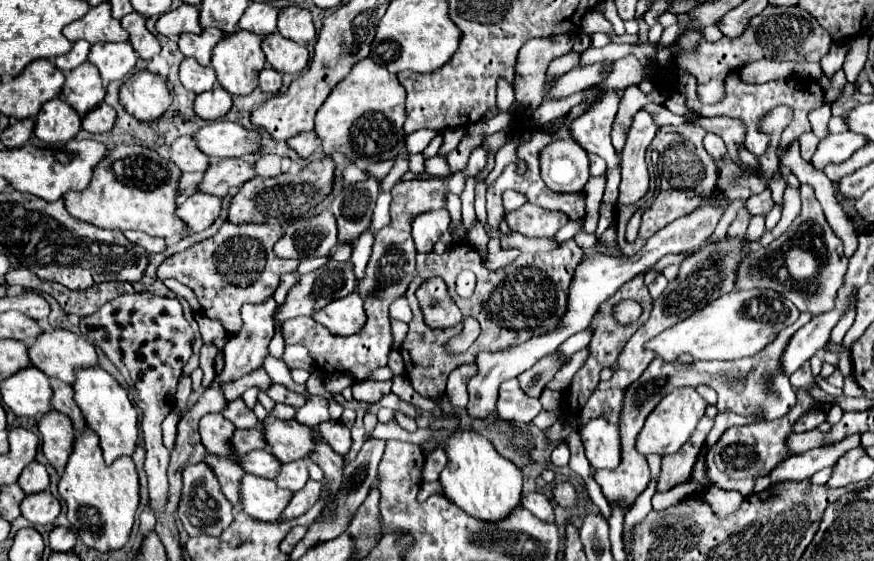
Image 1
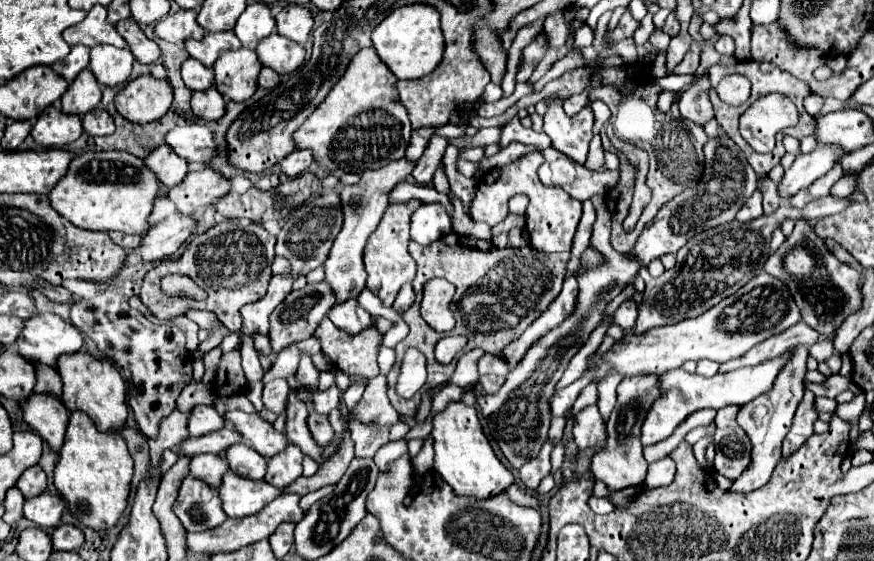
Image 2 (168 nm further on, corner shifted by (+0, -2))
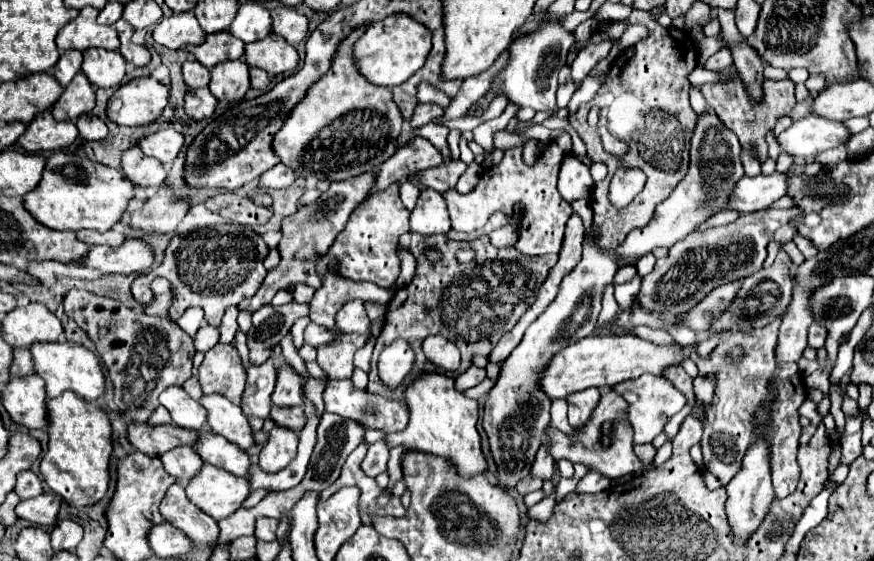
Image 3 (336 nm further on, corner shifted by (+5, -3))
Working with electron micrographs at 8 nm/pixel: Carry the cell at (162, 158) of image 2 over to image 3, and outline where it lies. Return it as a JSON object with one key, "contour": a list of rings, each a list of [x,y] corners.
{"contour":[[[131,147],[123,153],[121,169],[127,175],[127,179],[131,179],[131,183],[143,187],[161,187],[167,177],[163,163],[159,159],[151,159],[143,155],[139,147]]]}

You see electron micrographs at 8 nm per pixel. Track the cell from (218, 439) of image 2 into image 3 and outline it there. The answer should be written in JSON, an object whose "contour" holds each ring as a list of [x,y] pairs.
{"contour":[[[147,423],[143,425],[131,425],[129,427],[129,441],[143,451],[145,455],[151,457],[161,457],[163,453],[179,447],[179,445],[187,445],[187,447],[195,447],[199,433],[197,431],[189,431],[189,429],[181,429],[177,425],[161,425],[161,427],[147,427]]]}

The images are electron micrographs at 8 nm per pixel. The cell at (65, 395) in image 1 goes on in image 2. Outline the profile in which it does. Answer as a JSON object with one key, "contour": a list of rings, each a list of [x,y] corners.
{"contour":[[[32,362],[34,368],[38,370],[38,382],[34,386],[34,390],[40,390],[40,392],[52,392],[56,396],[62,394],[62,380],[58,376],[58,372],[52,368],[52,366],[42,366],[40,362]]]}

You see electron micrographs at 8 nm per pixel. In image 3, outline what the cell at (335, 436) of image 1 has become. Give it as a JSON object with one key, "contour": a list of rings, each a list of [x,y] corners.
{"contour":[[[273,407],[271,411],[271,417],[277,425],[285,427],[285,429],[291,429],[291,431],[301,431],[307,423],[305,419],[305,413],[303,413],[303,407]]]}

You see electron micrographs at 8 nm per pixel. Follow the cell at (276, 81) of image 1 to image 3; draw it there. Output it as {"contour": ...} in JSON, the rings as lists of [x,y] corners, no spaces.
{"contour":[[[251,67],[251,87],[253,89],[267,89],[271,85],[271,77],[267,71]]]}

